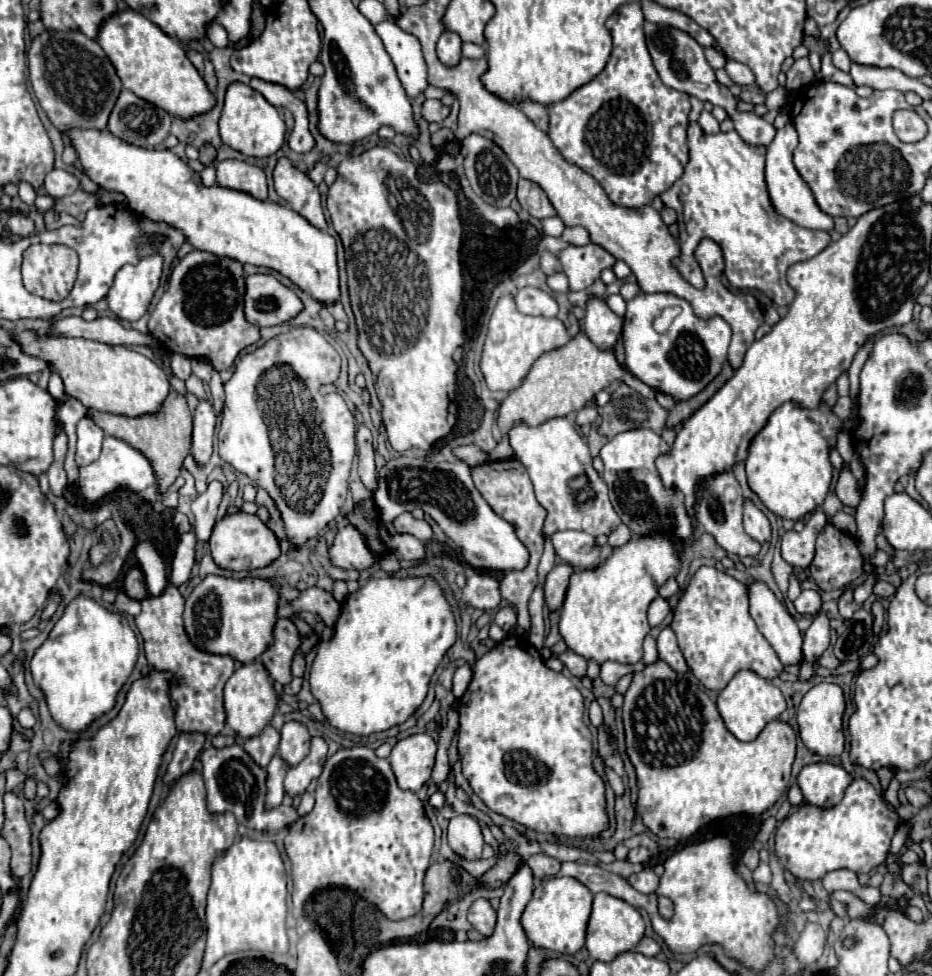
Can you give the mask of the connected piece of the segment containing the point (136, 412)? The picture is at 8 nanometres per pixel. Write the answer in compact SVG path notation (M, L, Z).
M34 330L16 332L14 336L26 354L48 360L50 368L64 380L66 394L80 400L86 408L138 418L144 414L158 414L170 392L166 372L152 358L132 348L100 344L84 338L44 338Z

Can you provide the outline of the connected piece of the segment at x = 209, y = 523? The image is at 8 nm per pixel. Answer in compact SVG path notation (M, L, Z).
M210 482L208 490L192 502L192 514L196 520L194 522L196 542L206 542L210 538L214 522L216 522L218 504L222 500L222 490L224 486L220 482Z

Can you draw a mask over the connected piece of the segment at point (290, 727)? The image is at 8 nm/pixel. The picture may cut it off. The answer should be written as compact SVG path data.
M286 722L280 730L278 754L288 766L296 766L310 750L310 734L300 722Z

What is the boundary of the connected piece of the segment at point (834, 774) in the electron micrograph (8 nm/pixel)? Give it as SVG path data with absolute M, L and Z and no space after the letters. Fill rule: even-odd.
M830 762L808 764L798 774L798 786L804 794L804 800L818 808L836 806L850 782L850 774L842 766Z

